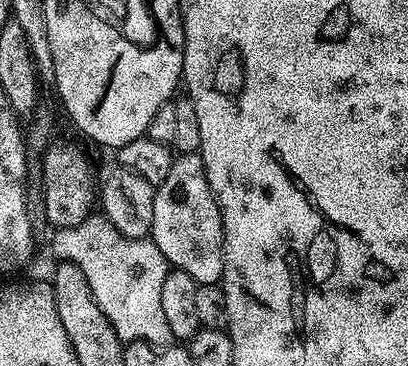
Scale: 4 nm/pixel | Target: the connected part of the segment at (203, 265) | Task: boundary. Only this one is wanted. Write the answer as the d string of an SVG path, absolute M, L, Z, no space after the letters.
M198 153L177 154L170 174L155 188L152 243L158 245L169 268L194 277L196 284L219 284L224 277L224 230L216 198L206 181L206 169Z

